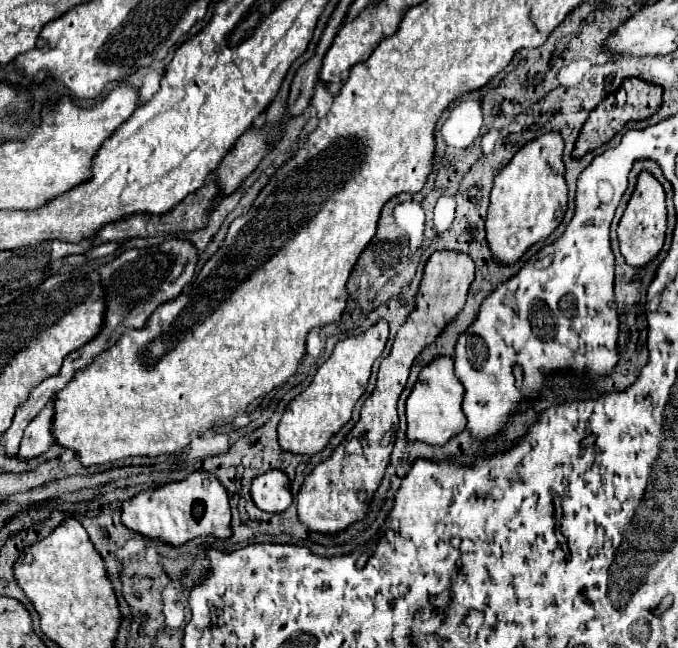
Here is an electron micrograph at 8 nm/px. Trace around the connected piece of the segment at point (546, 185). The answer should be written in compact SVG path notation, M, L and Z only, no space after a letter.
M544 133L518 149L510 163L496 175L486 217L486 237L494 261L518 261L530 245L544 241L560 225L568 195L562 151L562 135Z

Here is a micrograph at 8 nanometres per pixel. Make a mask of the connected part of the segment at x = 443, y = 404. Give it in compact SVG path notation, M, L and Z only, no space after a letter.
M436 357L426 369L422 369L420 379L416 381L408 401L406 401L406 419L408 433L412 441L426 441L430 445L446 445L454 435L466 429L466 415L462 411L462 393L464 387L454 375L452 357Z

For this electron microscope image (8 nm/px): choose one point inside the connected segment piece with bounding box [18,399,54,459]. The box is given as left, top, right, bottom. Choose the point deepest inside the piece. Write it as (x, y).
(38, 437)

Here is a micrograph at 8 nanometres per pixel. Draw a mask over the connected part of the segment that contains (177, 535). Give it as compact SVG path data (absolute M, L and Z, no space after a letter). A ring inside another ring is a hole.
M194 471L186 479L176 483L166 483L156 489L138 493L136 497L122 503L122 523L150 539L162 539L170 545L182 545L200 535L230 537L230 505L226 487L214 473ZM204 501L206 513L200 519L192 517L192 503Z

